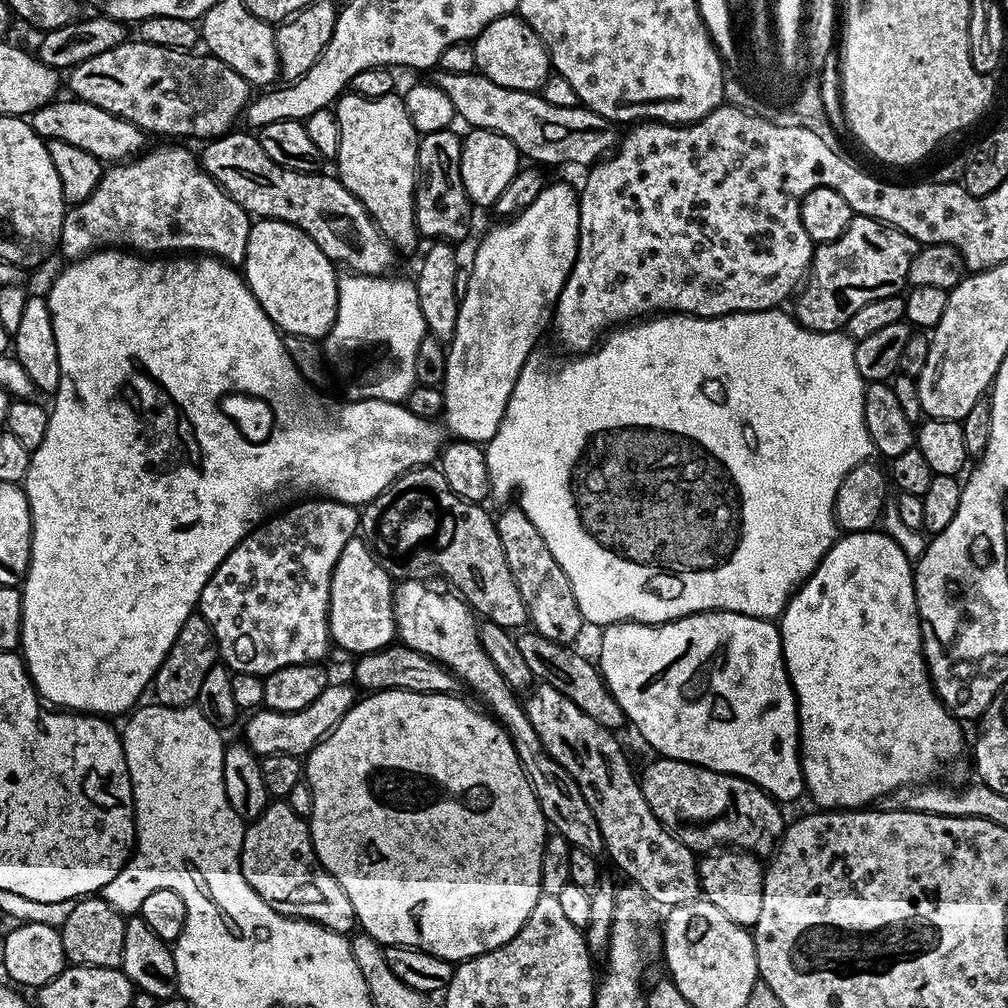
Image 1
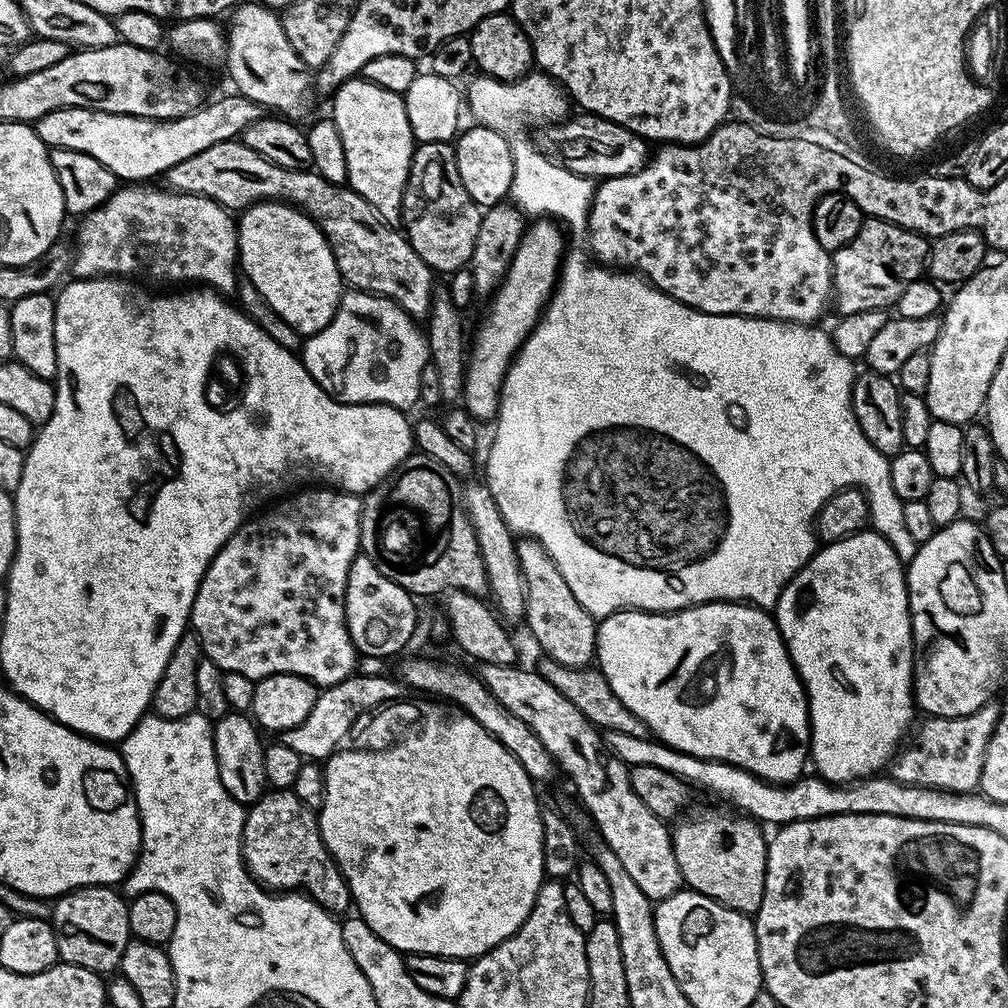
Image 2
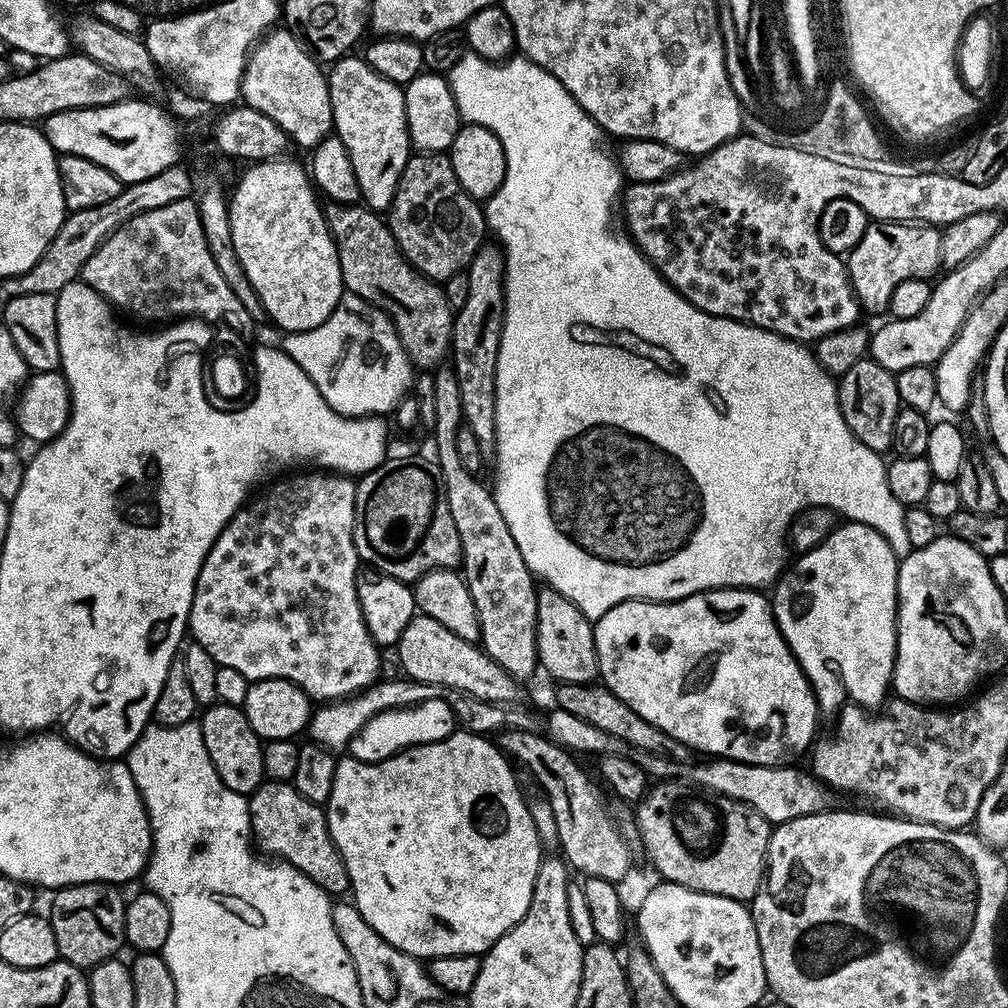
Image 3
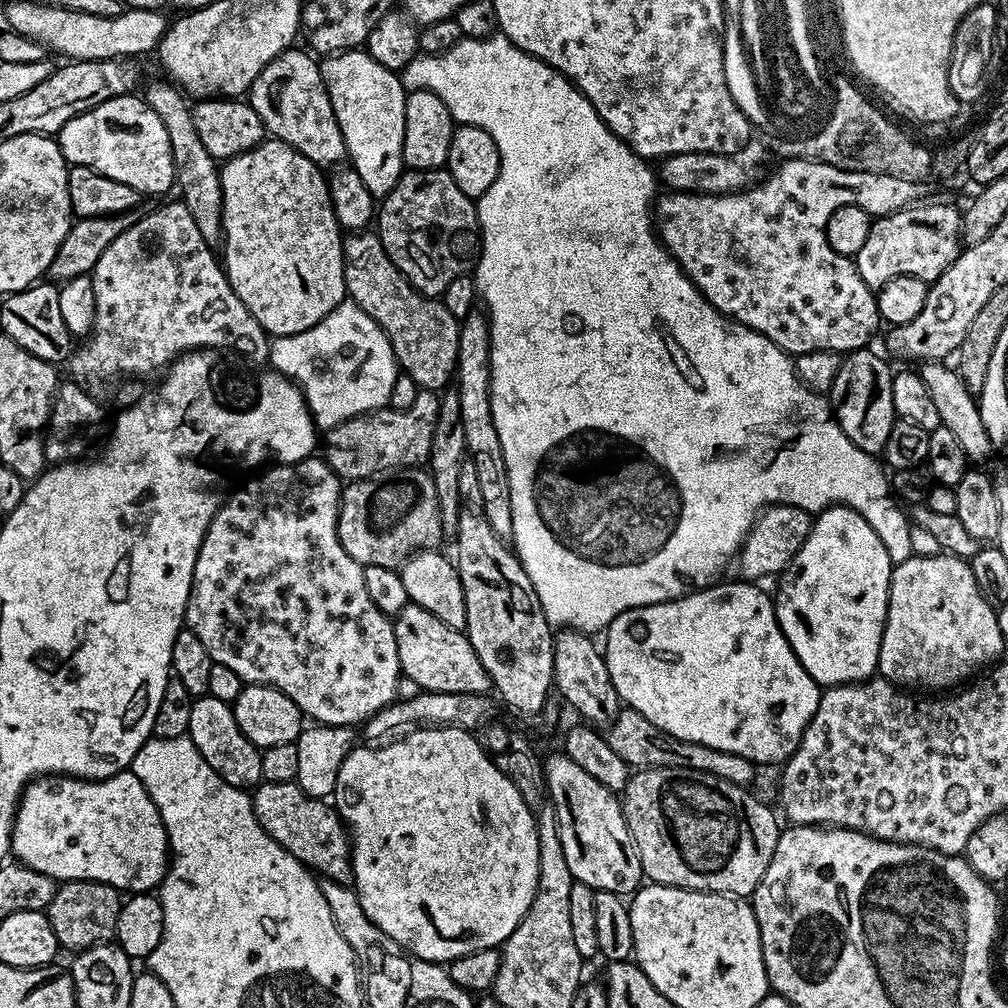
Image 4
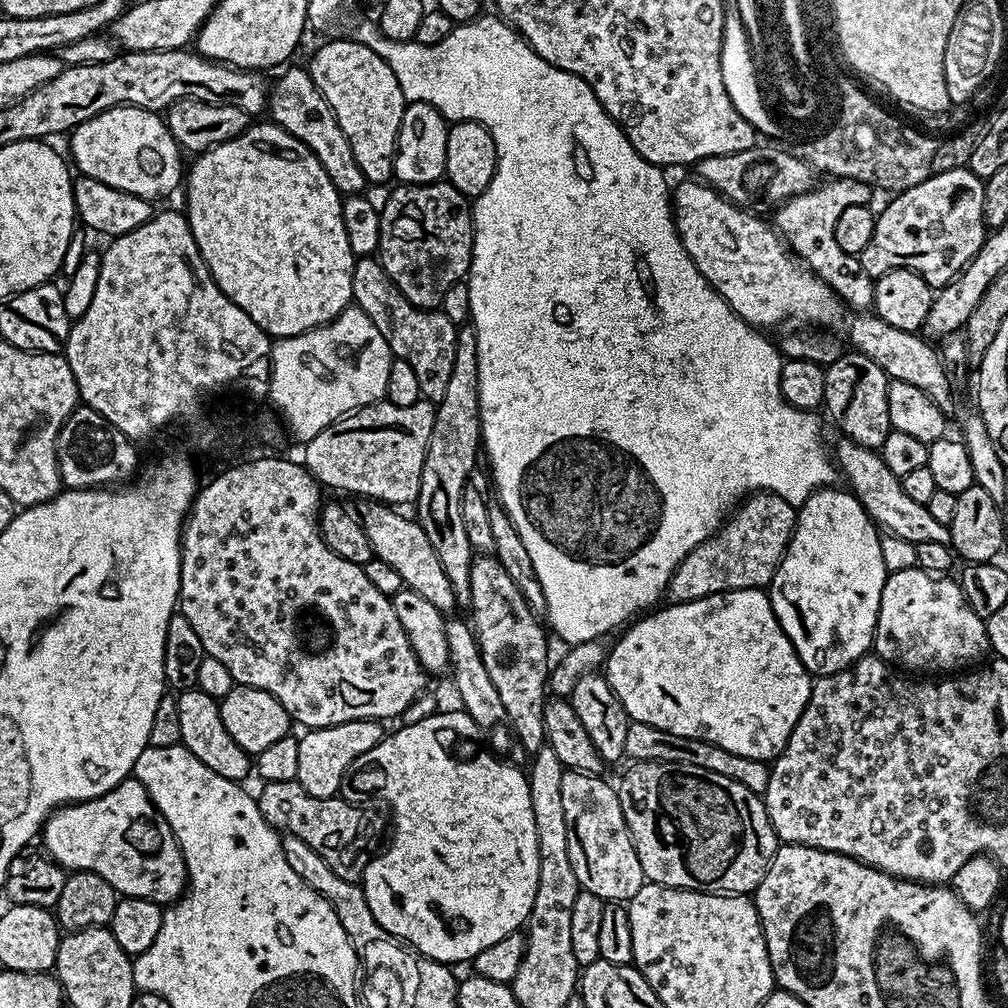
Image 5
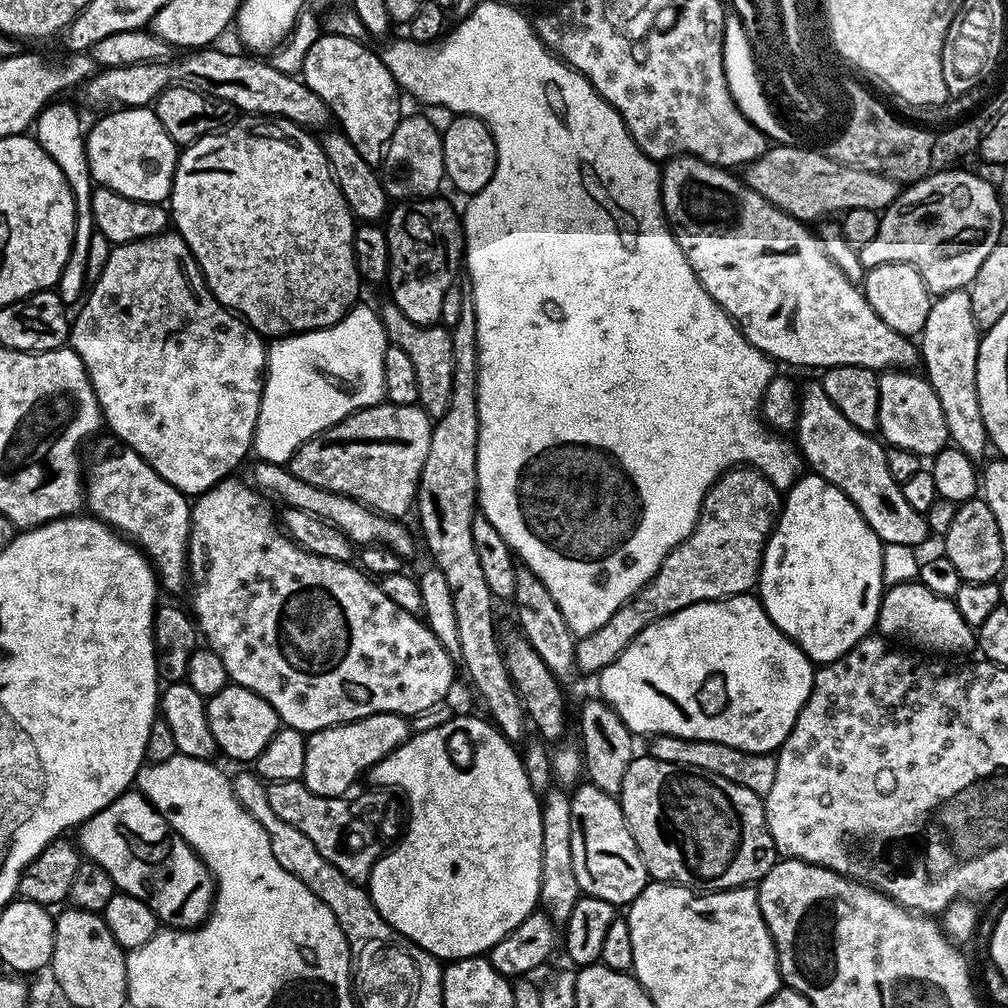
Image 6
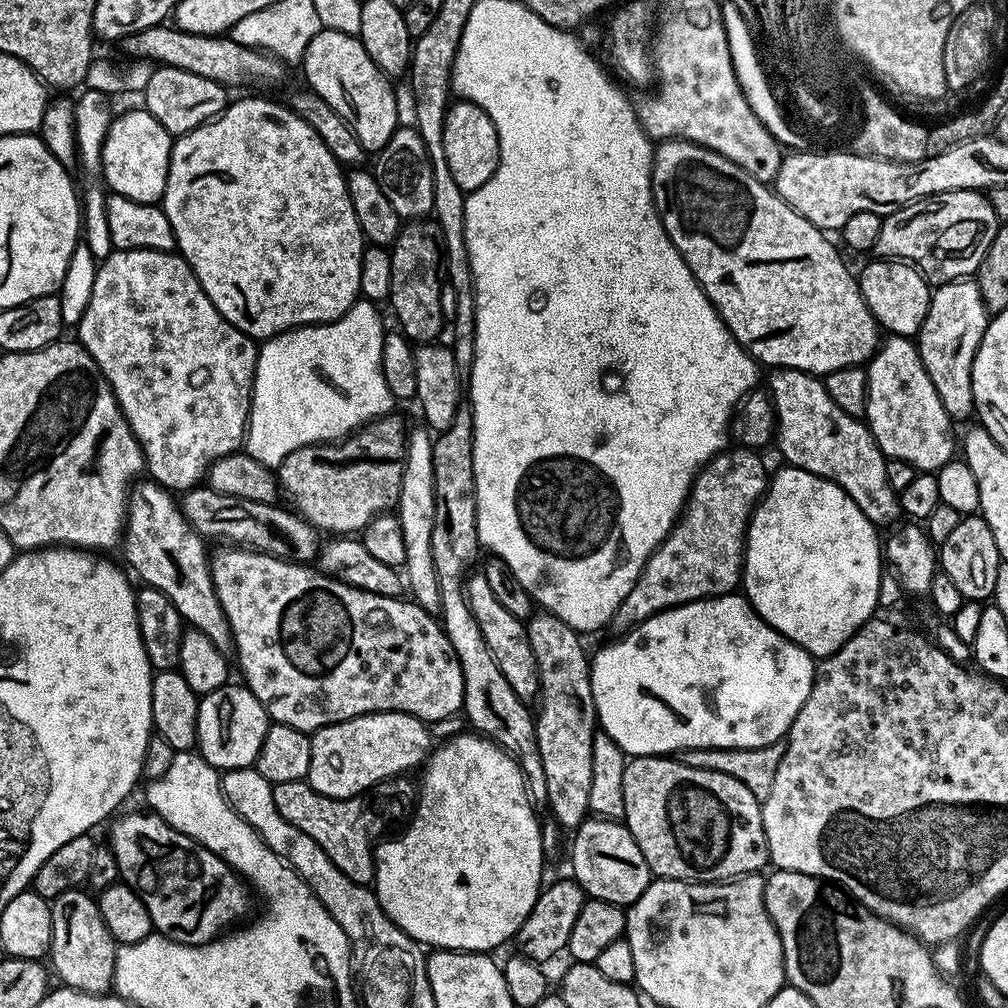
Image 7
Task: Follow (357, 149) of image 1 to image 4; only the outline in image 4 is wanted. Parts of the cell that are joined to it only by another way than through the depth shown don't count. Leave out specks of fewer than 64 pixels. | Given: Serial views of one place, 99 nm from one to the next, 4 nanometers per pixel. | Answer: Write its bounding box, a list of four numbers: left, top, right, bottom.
[319,50,406,198]

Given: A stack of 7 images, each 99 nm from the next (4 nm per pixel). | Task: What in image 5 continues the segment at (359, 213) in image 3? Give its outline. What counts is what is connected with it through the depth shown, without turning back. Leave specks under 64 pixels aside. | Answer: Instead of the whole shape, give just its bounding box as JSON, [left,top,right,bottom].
[352,256,457,404]

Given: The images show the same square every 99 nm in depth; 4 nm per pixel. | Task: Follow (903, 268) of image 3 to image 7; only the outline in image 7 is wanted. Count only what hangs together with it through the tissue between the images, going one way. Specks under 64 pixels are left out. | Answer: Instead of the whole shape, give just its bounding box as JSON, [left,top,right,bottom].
[874,188,998,286]

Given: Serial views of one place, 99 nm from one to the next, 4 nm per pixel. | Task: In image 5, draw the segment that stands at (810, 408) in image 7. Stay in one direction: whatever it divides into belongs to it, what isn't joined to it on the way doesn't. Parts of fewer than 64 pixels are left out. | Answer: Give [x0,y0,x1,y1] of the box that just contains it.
[834,438,952,545]

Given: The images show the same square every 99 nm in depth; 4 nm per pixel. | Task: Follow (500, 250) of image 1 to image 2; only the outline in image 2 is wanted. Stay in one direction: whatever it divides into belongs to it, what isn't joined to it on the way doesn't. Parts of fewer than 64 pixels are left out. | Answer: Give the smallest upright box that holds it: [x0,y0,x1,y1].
[463,218,566,421]

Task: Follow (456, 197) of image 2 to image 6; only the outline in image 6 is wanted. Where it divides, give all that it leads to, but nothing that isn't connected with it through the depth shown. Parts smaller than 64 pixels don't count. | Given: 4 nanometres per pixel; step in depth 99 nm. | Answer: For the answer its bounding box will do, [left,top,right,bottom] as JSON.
[386,198,466,326]

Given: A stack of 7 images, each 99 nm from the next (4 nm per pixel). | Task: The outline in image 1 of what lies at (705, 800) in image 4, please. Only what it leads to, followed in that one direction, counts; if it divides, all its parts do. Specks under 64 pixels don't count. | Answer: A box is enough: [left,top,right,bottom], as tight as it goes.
[698,850,765,930]

